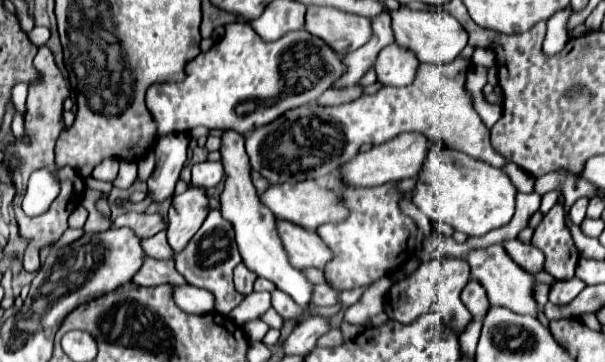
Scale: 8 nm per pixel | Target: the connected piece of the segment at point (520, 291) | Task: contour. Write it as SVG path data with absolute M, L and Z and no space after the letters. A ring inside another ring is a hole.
M491 245L491 247L485 247L485 249L469 251L465 255L465 261L471 267L471 277L477 279L485 287L491 305L501 305L501 307L507 307L511 311L527 313L527 315L533 315L535 317L535 313L539 311L539 305L533 299L535 279L531 277L531 273L519 269L513 263L513 259L509 259L509 255L503 251L501 245Z

